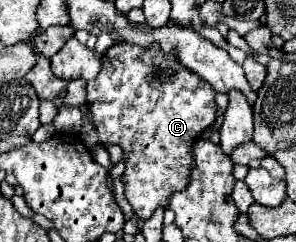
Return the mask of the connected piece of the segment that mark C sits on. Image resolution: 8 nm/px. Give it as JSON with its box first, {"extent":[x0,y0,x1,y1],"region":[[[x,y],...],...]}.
{"extent":[88,43,216,219],"region":[[[130,43],[112,45],[102,57],[102,71],[98,79],[88,83],[88,109],[94,119],[100,141],[116,143],[124,149],[126,171],[122,173],[126,199],[132,205],[132,211],[140,219],[148,219],[154,213],[154,207],[166,207],[166,199],[188,183],[188,173],[192,165],[192,145],[200,133],[214,123],[216,117],[216,91],[202,77],[184,69],[180,63],[172,61],[162,51],[152,51],[150,47],[134,47]]]}

